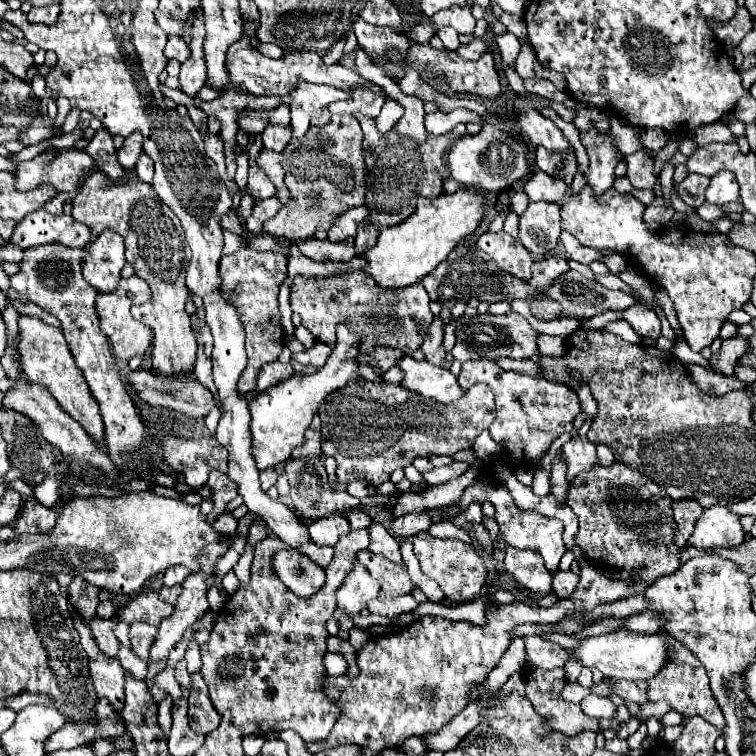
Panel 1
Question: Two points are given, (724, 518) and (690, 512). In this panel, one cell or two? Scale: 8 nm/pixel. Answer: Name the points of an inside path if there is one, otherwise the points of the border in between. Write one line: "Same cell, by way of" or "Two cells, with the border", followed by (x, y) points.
Two cells, with the border (687, 546), (688, 539), (695, 529), (696, 521), (702, 517), (705, 508)

